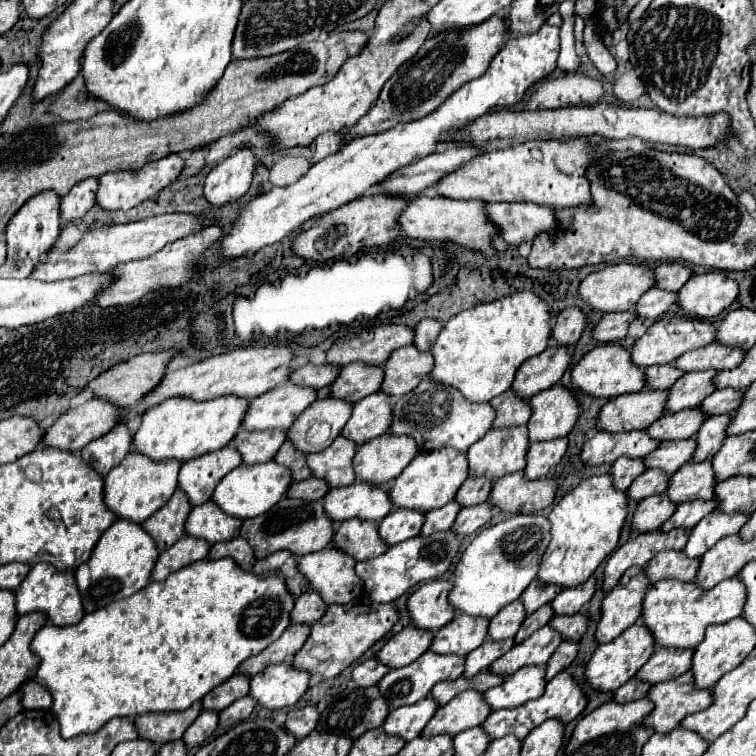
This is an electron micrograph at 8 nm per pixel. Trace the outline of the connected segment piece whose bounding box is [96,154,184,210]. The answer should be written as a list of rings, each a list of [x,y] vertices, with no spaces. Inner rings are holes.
[[[170,154],[156,162],[148,162],[146,166],[142,166],[140,170],[134,170],[134,172],[102,174],[102,178],[98,180],[100,186],[96,192],[96,204],[104,210],[130,210],[130,208],[142,204],[144,200],[152,198],[160,190],[164,190],[168,184],[172,184],[180,176],[182,166],[184,166],[184,160],[178,154]],[[124,174],[126,174],[126,178],[124,178]]]

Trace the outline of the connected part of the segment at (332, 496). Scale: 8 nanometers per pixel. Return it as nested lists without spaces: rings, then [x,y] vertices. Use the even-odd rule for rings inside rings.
[[[362,480],[346,488],[332,488],[324,498],[324,510],[334,522],[350,518],[380,522],[392,508],[386,486],[374,486]]]

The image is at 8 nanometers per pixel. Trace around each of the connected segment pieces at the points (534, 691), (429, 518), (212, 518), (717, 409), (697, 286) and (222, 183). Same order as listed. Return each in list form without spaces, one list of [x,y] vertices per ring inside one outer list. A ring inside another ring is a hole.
[[[546,664],[526,666],[508,676],[500,686],[484,692],[486,702],[492,710],[516,708],[532,698],[538,698],[546,688]]]
[[[452,500],[444,508],[426,512],[426,522],[422,526],[422,536],[430,536],[430,534],[440,532],[440,530],[450,530],[452,524],[454,524],[454,518],[458,516],[460,510],[462,510],[462,504]]]
[[[212,500],[194,506],[188,522],[186,522],[186,532],[192,536],[198,536],[210,544],[216,544],[220,540],[232,540],[238,536],[242,522],[234,516],[224,514]]]
[[[726,388],[726,390],[716,390],[714,394],[710,394],[710,396],[704,400],[702,408],[706,410],[708,416],[730,414],[730,412],[734,412],[734,410],[738,408],[738,402],[742,402],[742,394],[744,394],[744,392],[740,392],[740,390],[730,390],[730,388]]]
[[[722,270],[690,278],[678,292],[678,306],[696,318],[714,318],[738,296],[738,284]]]
[[[248,148],[238,150],[234,156],[216,164],[204,182],[206,202],[214,208],[222,208],[240,200],[250,188],[254,164],[254,154]]]

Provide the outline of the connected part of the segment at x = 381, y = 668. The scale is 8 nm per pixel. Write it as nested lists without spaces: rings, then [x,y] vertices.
[[[370,658],[362,664],[358,664],[352,672],[352,680],[356,682],[356,686],[366,688],[366,686],[374,686],[380,682],[382,676],[386,676],[390,672],[390,668],[386,664],[380,664],[376,658]]]

